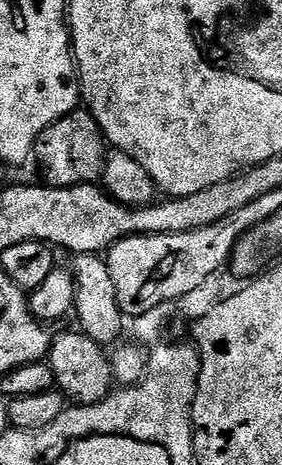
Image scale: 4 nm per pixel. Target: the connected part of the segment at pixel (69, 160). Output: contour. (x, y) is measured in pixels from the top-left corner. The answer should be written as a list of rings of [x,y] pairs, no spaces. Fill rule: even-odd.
[[[77,107],[71,114],[51,122],[33,147],[33,156],[41,167],[40,179],[50,188],[74,188],[80,184],[93,184],[100,181],[103,176],[103,157],[107,151],[107,141],[101,135],[101,127],[95,122],[95,118],[84,107]]]

